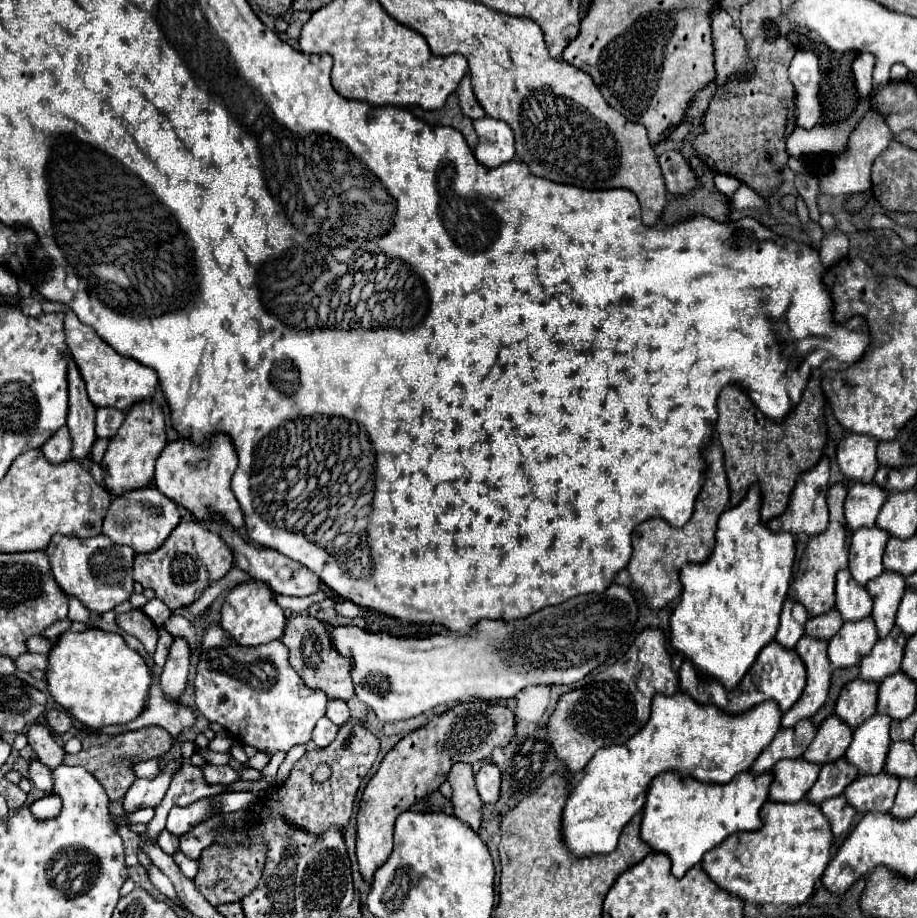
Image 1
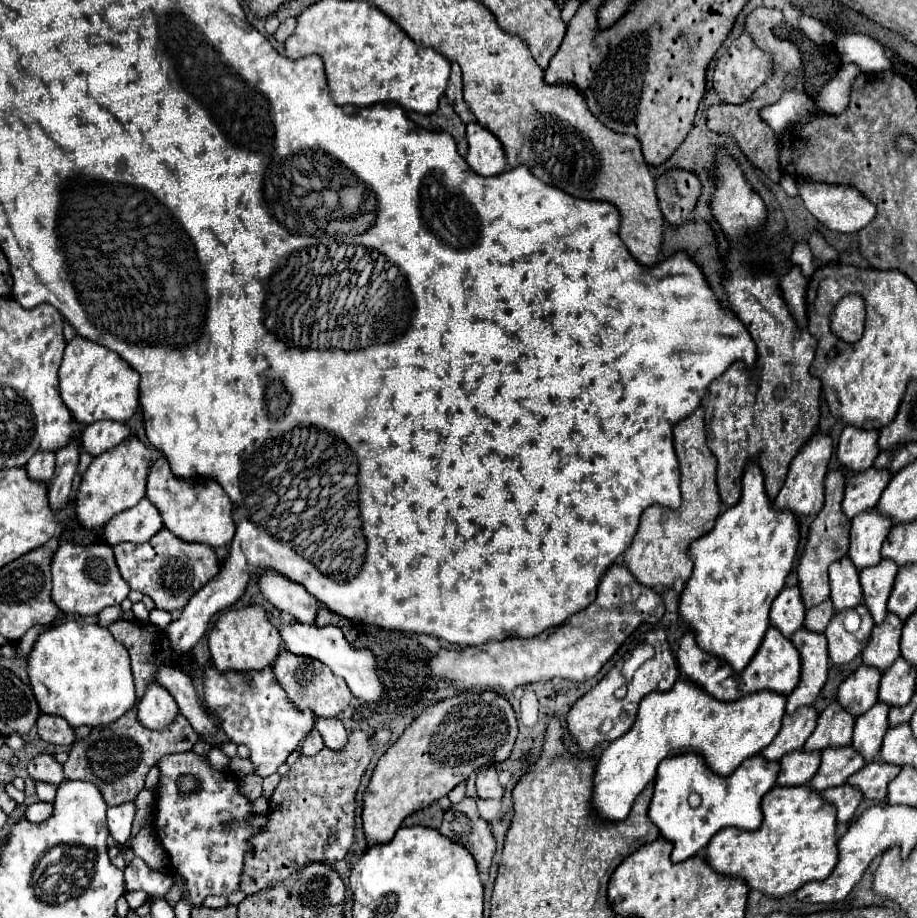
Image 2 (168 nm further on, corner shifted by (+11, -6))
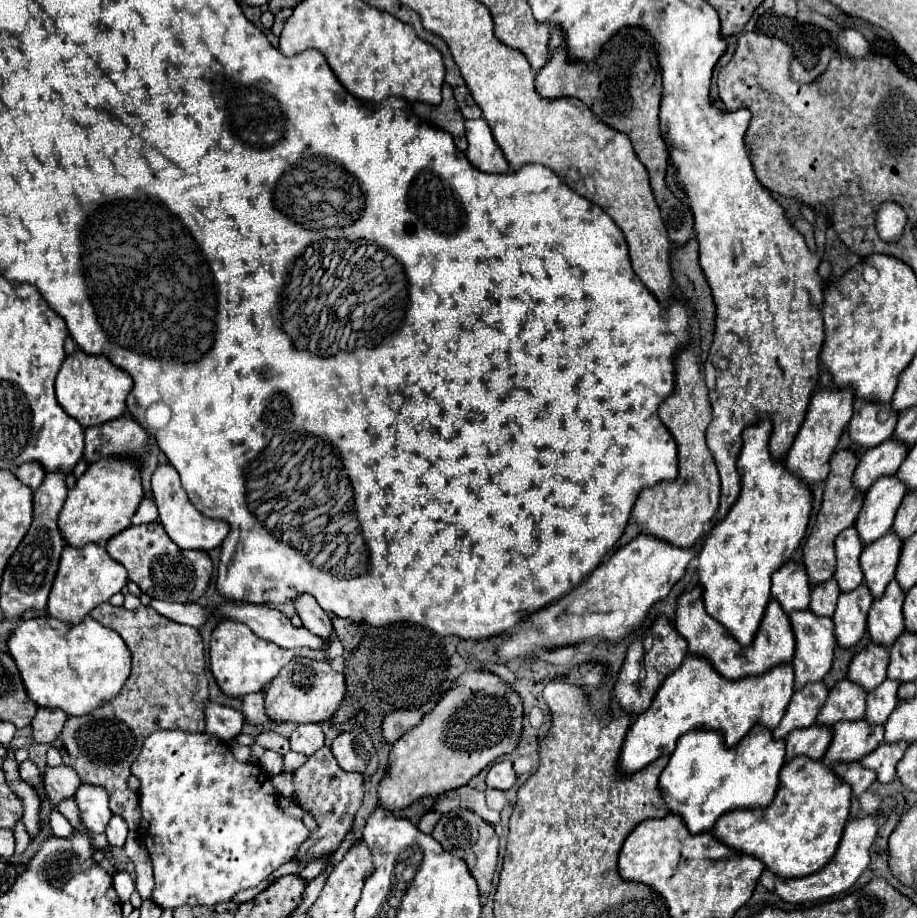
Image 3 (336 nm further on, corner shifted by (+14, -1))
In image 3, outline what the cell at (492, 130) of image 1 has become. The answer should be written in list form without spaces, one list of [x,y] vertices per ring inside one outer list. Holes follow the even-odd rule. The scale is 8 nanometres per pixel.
[[[485,118],[467,120],[465,130],[467,130],[467,142],[469,142],[469,148],[465,154],[477,170],[493,172],[493,174],[509,172],[509,164],[507,164],[501,148],[497,146]]]

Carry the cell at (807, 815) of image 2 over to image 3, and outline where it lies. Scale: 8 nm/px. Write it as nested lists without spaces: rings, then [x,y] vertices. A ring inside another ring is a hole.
[[[793,758],[783,766],[781,786],[769,806],[723,814],[717,820],[713,834],[723,844],[757,856],[777,876],[809,876],[833,858],[849,818],[851,798],[849,786],[845,786],[829,766],[821,766],[821,760],[809,762],[809,758]]]

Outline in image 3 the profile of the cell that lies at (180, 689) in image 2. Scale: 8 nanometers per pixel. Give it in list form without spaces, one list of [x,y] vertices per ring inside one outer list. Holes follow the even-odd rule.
[[[209,702],[207,710],[205,710],[205,720],[207,720],[205,732],[211,734],[211,736],[221,738],[225,742],[235,740],[241,734],[241,728],[245,724],[243,714],[239,714],[233,708],[219,706],[215,702]]]

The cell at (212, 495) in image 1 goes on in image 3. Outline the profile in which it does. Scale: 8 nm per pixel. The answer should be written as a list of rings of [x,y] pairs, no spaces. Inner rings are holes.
[[[163,464],[163,466],[157,466],[153,478],[151,478],[151,486],[153,486],[153,500],[157,504],[157,510],[159,510],[159,520],[165,528],[165,532],[169,534],[169,538],[183,550],[213,550],[213,548],[219,548],[229,532],[229,526],[227,522],[223,520],[213,520],[213,518],[207,518],[203,516],[201,512],[197,512],[197,508],[189,502],[181,482],[179,482],[179,474],[173,466],[169,464]]]

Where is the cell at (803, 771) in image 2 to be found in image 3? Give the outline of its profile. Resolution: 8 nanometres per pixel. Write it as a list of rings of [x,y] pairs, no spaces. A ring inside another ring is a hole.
[[[809,726],[809,730],[793,730],[787,738],[787,762],[795,756],[809,756],[809,758],[823,758],[825,750],[829,748],[829,734],[831,726]]]

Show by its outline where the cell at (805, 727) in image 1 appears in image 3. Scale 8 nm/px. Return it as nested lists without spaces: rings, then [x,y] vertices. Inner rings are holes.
[[[813,682],[813,686],[805,686],[805,690],[797,690],[793,694],[783,720],[777,730],[773,730],[773,738],[785,738],[795,728],[809,728],[815,724],[819,710],[827,700],[827,686],[823,682]]]

